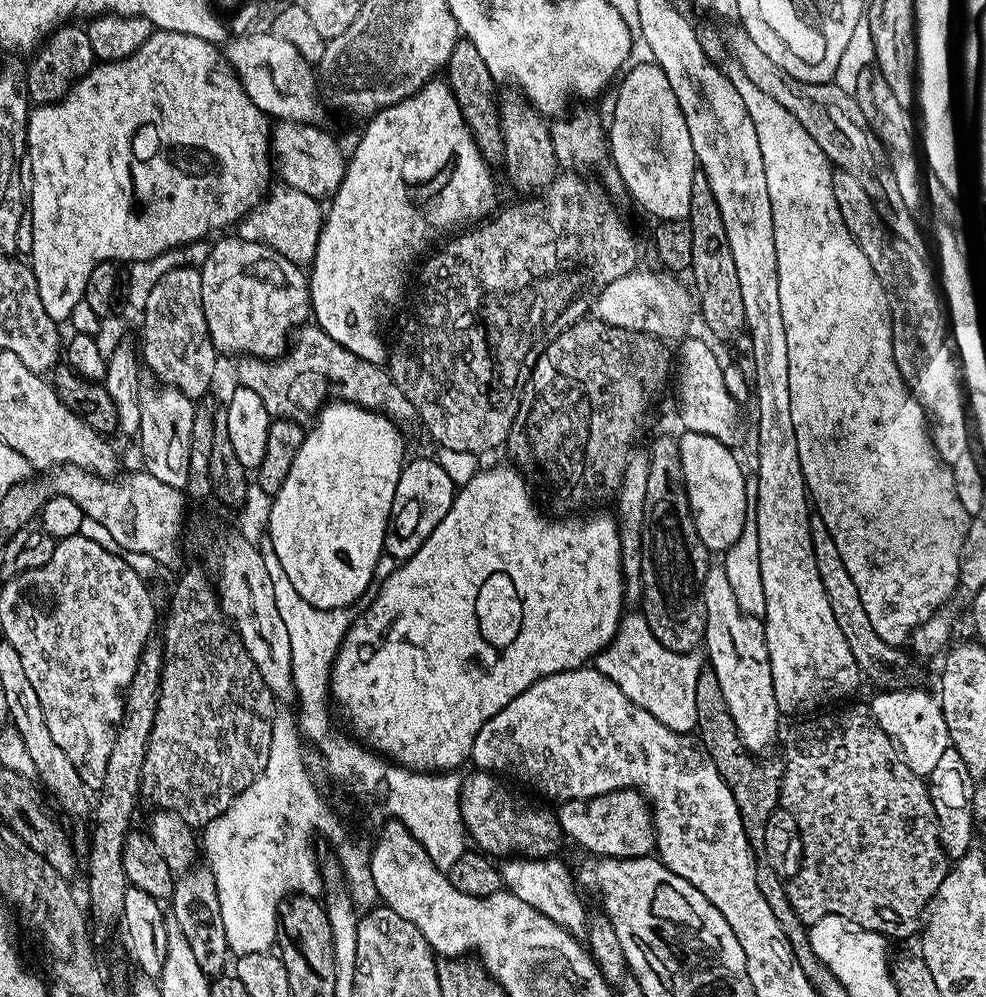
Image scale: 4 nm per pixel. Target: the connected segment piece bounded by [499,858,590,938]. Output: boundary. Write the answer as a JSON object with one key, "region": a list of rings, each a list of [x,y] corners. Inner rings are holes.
{"region":[[[508,858],[499,865],[500,882],[507,891],[512,892],[522,902],[534,906],[550,922],[558,922],[571,936],[587,937],[590,912],[584,909],[580,896],[576,893],[576,886],[572,882],[572,874],[559,858],[529,859]],[[520,859],[520,860],[516,860]]]}

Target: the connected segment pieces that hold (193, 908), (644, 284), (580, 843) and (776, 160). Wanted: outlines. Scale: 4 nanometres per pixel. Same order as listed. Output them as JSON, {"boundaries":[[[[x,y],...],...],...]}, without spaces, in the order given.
{"boundaries":[[[[196,864],[187,871],[181,873],[174,883],[172,896],[170,899],[172,905],[172,914],[170,916],[173,923],[176,923],[178,928],[182,930],[182,934],[186,937],[186,942],[190,945],[190,950],[193,951],[194,958],[197,959],[198,966],[202,972],[206,973],[209,978],[217,978],[225,975],[227,964],[230,964],[230,953],[228,951],[228,939],[225,937],[225,927],[222,926],[221,906],[218,902],[216,879],[210,868],[204,864]]],[[[633,270],[622,278],[608,283],[591,301],[590,314],[603,324],[618,326],[631,332],[645,332],[657,339],[679,341],[687,333],[690,316],[694,314],[694,300],[687,287],[678,288],[664,282],[650,272]]],[[[635,790],[623,792],[606,792],[602,796],[596,796],[593,800],[566,800],[559,805],[558,819],[563,835],[580,848],[593,852],[596,858],[611,858],[613,860],[629,860],[639,856],[653,855],[656,846],[656,833],[652,810],[647,800]]],[[[732,62],[728,65],[730,66],[725,67],[724,70],[725,76],[744,102],[747,116],[754,125],[758,150],[762,155],[775,248],[778,310],[780,311],[781,326],[784,328],[785,358],[788,360],[788,423],[790,435],[796,442],[797,462],[800,464],[801,474],[804,476],[804,486],[808,489],[815,515],[817,512],[821,522],[824,523],[821,524],[823,531],[832,537],[834,546],[837,547],[842,560],[842,566],[858,590],[862,610],[866,612],[866,618],[870,618],[870,626],[873,627],[874,634],[878,634],[878,638],[882,638],[882,642],[900,646],[903,640],[905,643],[911,637],[912,631],[919,624],[929,620],[937,610],[943,609],[947,605],[944,604],[947,600],[953,599],[959,580],[959,550],[964,544],[966,512],[956,502],[949,473],[945,469],[944,472],[940,469],[942,464],[933,449],[924,419],[924,411],[920,404],[912,398],[904,381],[900,379],[896,363],[892,360],[892,326],[883,288],[877,281],[876,275],[871,272],[870,264],[862,252],[834,215],[834,176],[830,172],[830,170],[832,171],[831,163],[810,137],[810,134],[802,129],[801,123],[788,110],[778,105],[774,98],[767,97],[762,93],[762,90],[758,90],[746,78],[740,64]]]]}

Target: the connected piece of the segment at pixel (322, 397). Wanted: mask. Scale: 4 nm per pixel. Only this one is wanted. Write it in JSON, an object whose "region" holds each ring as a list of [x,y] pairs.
{"region":[[[309,322],[299,329],[294,343],[279,360],[263,360],[257,356],[245,356],[237,359],[235,383],[247,390],[254,390],[261,398],[262,403],[272,418],[278,420],[289,420],[307,425],[315,421],[320,415],[321,408],[329,401],[343,402],[346,404],[357,404],[359,408],[365,408],[371,412],[378,412],[381,416],[388,417],[393,422],[413,419],[416,416],[416,408],[408,401],[406,394],[398,390],[398,386],[392,381],[391,375],[381,365],[371,364],[338,346],[330,334],[326,334],[315,322]]]}

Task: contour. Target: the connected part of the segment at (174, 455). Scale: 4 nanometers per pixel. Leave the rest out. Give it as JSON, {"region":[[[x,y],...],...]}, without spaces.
{"region":[[[159,387],[140,389],[140,452],[144,455],[143,471],[149,472],[167,485],[184,490],[187,486],[187,474],[190,461],[191,431],[194,428],[197,405],[190,397],[165,387],[160,393]]]}

